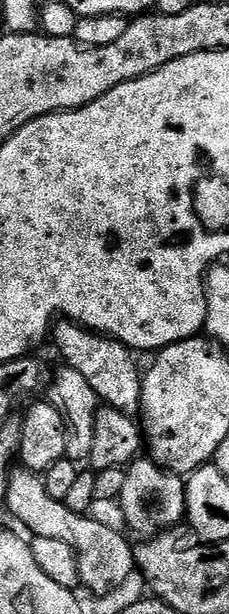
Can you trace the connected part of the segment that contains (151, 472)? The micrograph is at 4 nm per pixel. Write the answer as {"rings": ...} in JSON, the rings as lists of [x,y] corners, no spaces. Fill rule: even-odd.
{"rings":[[[136,460],[127,467],[118,507],[124,513],[124,522],[141,539],[163,535],[171,526],[183,523],[186,518],[185,479],[171,470],[164,470],[151,460]]]}

